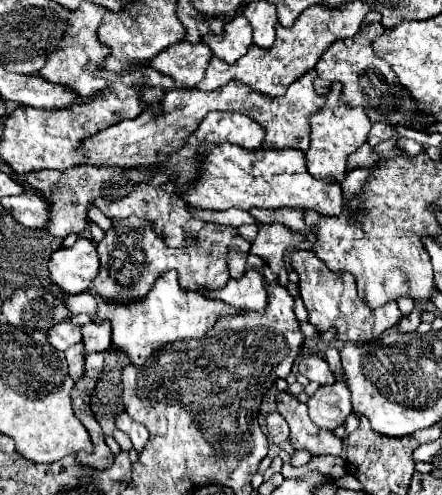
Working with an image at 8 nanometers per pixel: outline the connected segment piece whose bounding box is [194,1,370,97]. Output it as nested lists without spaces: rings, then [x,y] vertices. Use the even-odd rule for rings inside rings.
[[[362,1],[350,3],[342,9],[328,9],[324,5],[312,5],[294,21],[292,27],[276,25],[274,49],[258,49],[256,45],[252,45],[248,49],[248,53],[232,65],[212,57],[206,77],[194,89],[214,91],[214,89],[224,87],[230,81],[238,81],[238,83],[244,83],[268,97],[280,97],[286,93],[290,83],[294,83],[306,71],[316,67],[318,59],[326,53],[326,49],[330,49],[330,45],[334,45],[334,41],[354,37],[360,31],[360,23],[368,11],[370,11],[370,7]]]

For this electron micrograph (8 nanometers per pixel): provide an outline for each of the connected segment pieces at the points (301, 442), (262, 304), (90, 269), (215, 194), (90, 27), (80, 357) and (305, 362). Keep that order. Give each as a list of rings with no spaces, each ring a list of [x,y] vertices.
[[[278,393],[278,409],[290,425],[290,439],[296,449],[306,449],[312,455],[342,453],[342,441],[332,431],[324,431],[312,423],[306,403],[300,403],[290,393]]]
[[[248,269],[240,279],[230,279],[224,289],[220,291],[202,291],[208,297],[214,297],[218,301],[224,301],[240,311],[260,311],[266,309],[266,285],[268,281],[258,269]]]
[[[78,239],[72,247],[54,251],[48,263],[50,279],[66,293],[76,295],[90,289],[90,283],[100,273],[100,257],[92,239]]]
[[[210,145],[202,147],[200,153],[204,153],[204,163],[202,163],[202,177],[194,185],[194,189],[186,191],[184,197],[190,201],[192,207],[200,209],[212,209],[212,211],[226,211],[230,207],[250,211],[254,207],[258,209],[282,209],[282,207],[298,207],[298,209],[312,209],[320,215],[340,215],[342,213],[342,187],[340,185],[330,185],[324,181],[318,181],[310,177],[306,169],[306,155],[300,149],[258,149],[256,153],[246,153],[246,149],[238,149],[236,145]]]
[[[90,3],[80,5],[80,9],[76,9],[70,15],[68,33],[62,39],[62,45],[58,45],[58,49],[50,55],[50,61],[46,61],[46,65],[38,71],[38,75],[42,75],[46,81],[66,85],[66,87],[82,93],[82,97],[90,97],[90,95],[102,91],[104,87],[108,87],[108,79],[98,75],[104,69],[106,59],[110,57],[110,47],[100,43],[100,39],[98,39],[98,27],[106,13],[108,11],[102,5],[90,5]]]
[[[78,343],[78,345],[70,347],[70,349],[66,349],[64,355],[66,355],[66,361],[68,361],[70,377],[74,377],[74,381],[82,379],[82,375],[84,375],[84,357],[86,357],[84,355],[84,345]]]
[[[308,357],[300,361],[300,373],[304,377],[308,377],[310,381],[316,381],[318,385],[334,385],[334,373],[330,371],[328,363],[322,357]]]

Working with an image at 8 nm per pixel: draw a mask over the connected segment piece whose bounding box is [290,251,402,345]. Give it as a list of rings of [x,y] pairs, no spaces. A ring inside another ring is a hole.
[[[296,251],[290,255],[290,265],[300,275],[300,297],[308,309],[308,323],[316,325],[318,331],[328,331],[330,327],[338,329],[338,341],[340,343],[368,343],[378,339],[384,331],[398,325],[402,319],[402,313],[398,309],[396,301],[390,301],[378,309],[370,309],[366,303],[360,301],[356,295],[356,283],[350,273],[334,273],[326,267],[322,259],[318,259],[312,251]],[[312,275],[320,275],[312,281]]]

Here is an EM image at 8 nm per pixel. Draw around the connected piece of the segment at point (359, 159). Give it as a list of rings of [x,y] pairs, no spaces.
[[[366,143],[362,145],[362,149],[358,149],[358,153],[354,153],[354,157],[350,159],[350,165],[366,167],[366,165],[372,165],[372,161],[378,161],[378,155],[372,153],[372,147]]]

